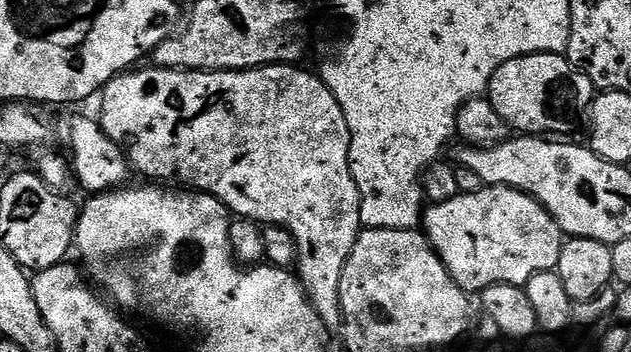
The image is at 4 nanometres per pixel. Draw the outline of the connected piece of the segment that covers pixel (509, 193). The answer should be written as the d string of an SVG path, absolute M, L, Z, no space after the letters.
M483 186L482 189L472 192L471 194L458 194L452 200L444 200L437 204L427 205L422 216L421 225L424 227L424 233L430 242L430 246L440 256L440 260L444 264L444 268L447 272L452 276L452 280L456 280L458 287L467 292L481 292L487 290L489 286L495 286L501 282L504 284L512 284L513 286L525 287L527 280L532 276L536 276L545 270L557 271L560 252L562 251L562 243L564 241L562 229L558 227L556 220L552 220L552 216L535 198L519 190L508 188L507 186Z

